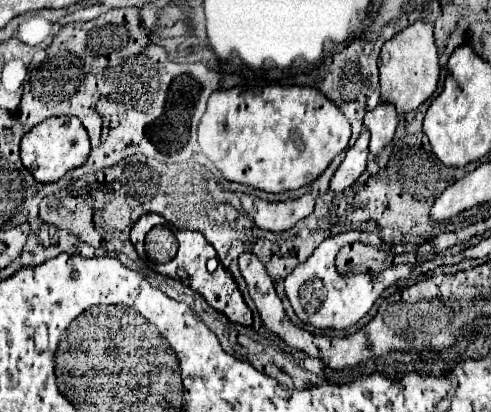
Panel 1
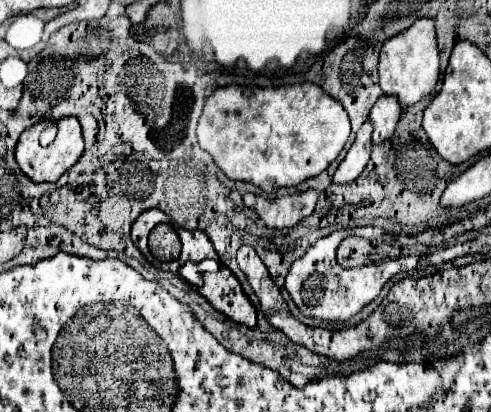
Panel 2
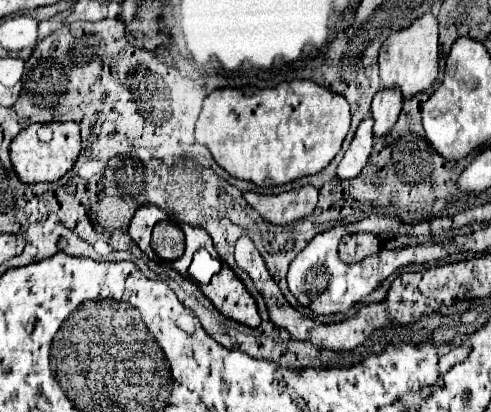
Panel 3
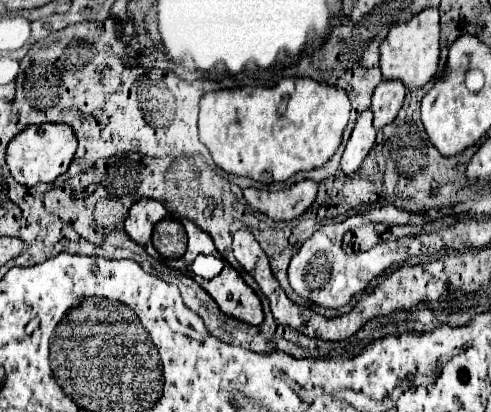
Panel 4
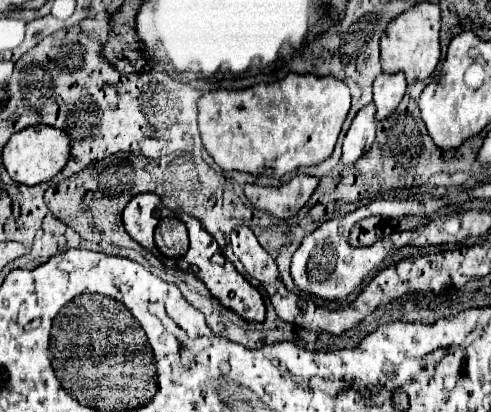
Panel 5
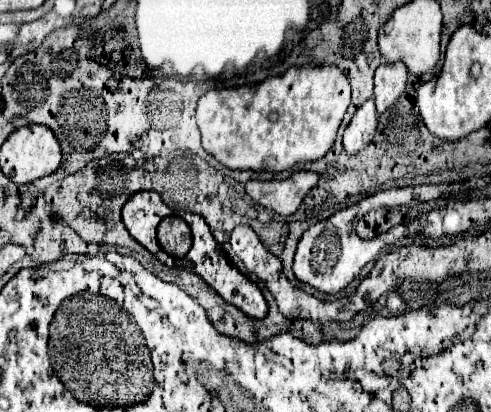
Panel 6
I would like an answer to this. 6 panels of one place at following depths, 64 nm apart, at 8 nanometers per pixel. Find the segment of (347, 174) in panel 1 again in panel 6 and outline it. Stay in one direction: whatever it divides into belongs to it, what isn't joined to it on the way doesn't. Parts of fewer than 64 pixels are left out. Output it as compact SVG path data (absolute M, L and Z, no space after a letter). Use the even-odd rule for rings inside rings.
M368 98L352 116L346 132L344 132L344 150L348 154L356 154L364 150L374 134L376 134L376 124L378 124L378 114L374 108L374 100Z

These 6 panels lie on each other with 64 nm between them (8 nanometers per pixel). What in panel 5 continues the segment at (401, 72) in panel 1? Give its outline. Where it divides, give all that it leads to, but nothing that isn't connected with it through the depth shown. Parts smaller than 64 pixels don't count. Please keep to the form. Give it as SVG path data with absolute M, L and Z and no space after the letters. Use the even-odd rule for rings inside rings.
M424 2L408 8L388 24L380 36L380 62L384 72L404 72L408 82L428 78L440 60L440 8L438 4Z

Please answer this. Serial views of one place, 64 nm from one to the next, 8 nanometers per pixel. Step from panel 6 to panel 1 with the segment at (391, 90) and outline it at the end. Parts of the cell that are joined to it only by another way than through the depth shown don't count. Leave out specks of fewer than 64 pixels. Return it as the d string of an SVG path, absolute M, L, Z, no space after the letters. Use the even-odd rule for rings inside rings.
M380 102L374 110L370 110L364 118L364 128L370 130L370 152L378 154L386 144L392 142L398 126L398 112L392 104Z

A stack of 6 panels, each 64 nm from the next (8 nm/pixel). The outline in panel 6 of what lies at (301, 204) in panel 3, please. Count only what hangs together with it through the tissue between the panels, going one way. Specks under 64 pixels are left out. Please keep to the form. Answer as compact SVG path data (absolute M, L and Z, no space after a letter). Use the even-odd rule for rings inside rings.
M294 172L286 180L248 180L246 192L264 208L278 212L280 216L290 216L298 210L308 190L318 182L316 172Z

